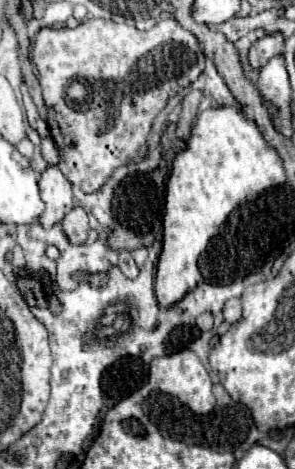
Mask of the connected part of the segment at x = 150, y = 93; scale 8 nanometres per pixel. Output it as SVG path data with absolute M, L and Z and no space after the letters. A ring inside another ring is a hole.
M90 19L76 29L42 29L34 39L32 61L38 69L38 81L48 107L48 129L60 153L58 167L84 193L98 191L114 169L148 155L148 133L156 115L168 99L178 95L178 91L188 87L204 71L204 53L198 39L176 19L160 21L148 31L138 31L134 25L114 23L112 19ZM74 81L90 87L92 97L86 105L72 105L68 101L66 89Z

